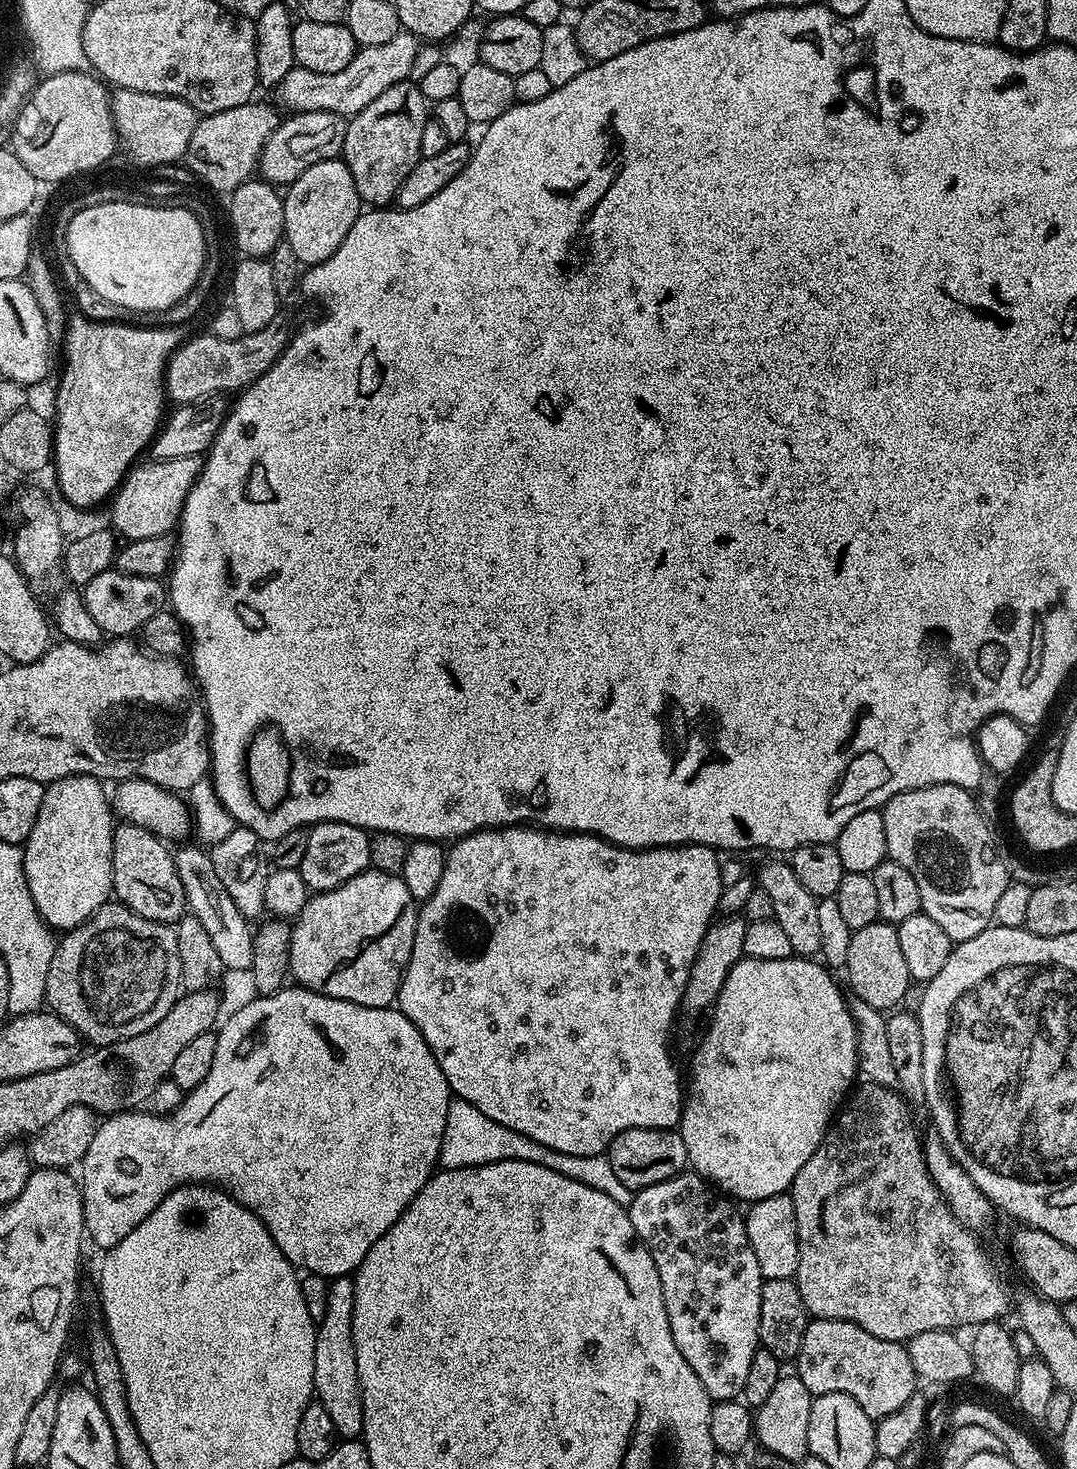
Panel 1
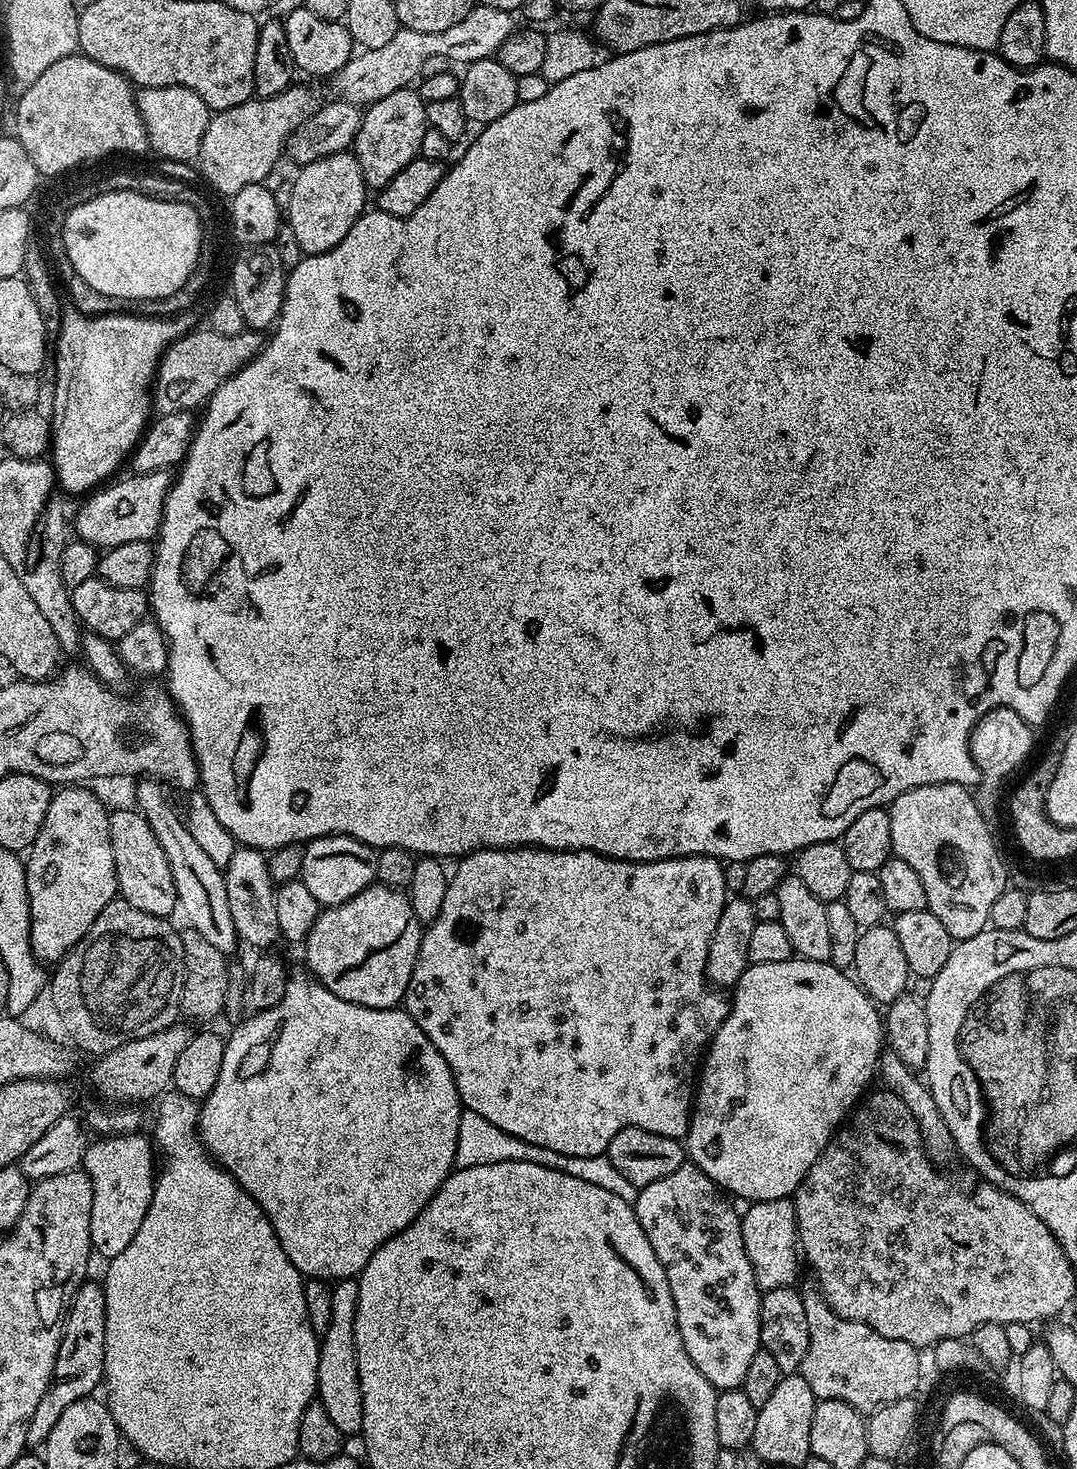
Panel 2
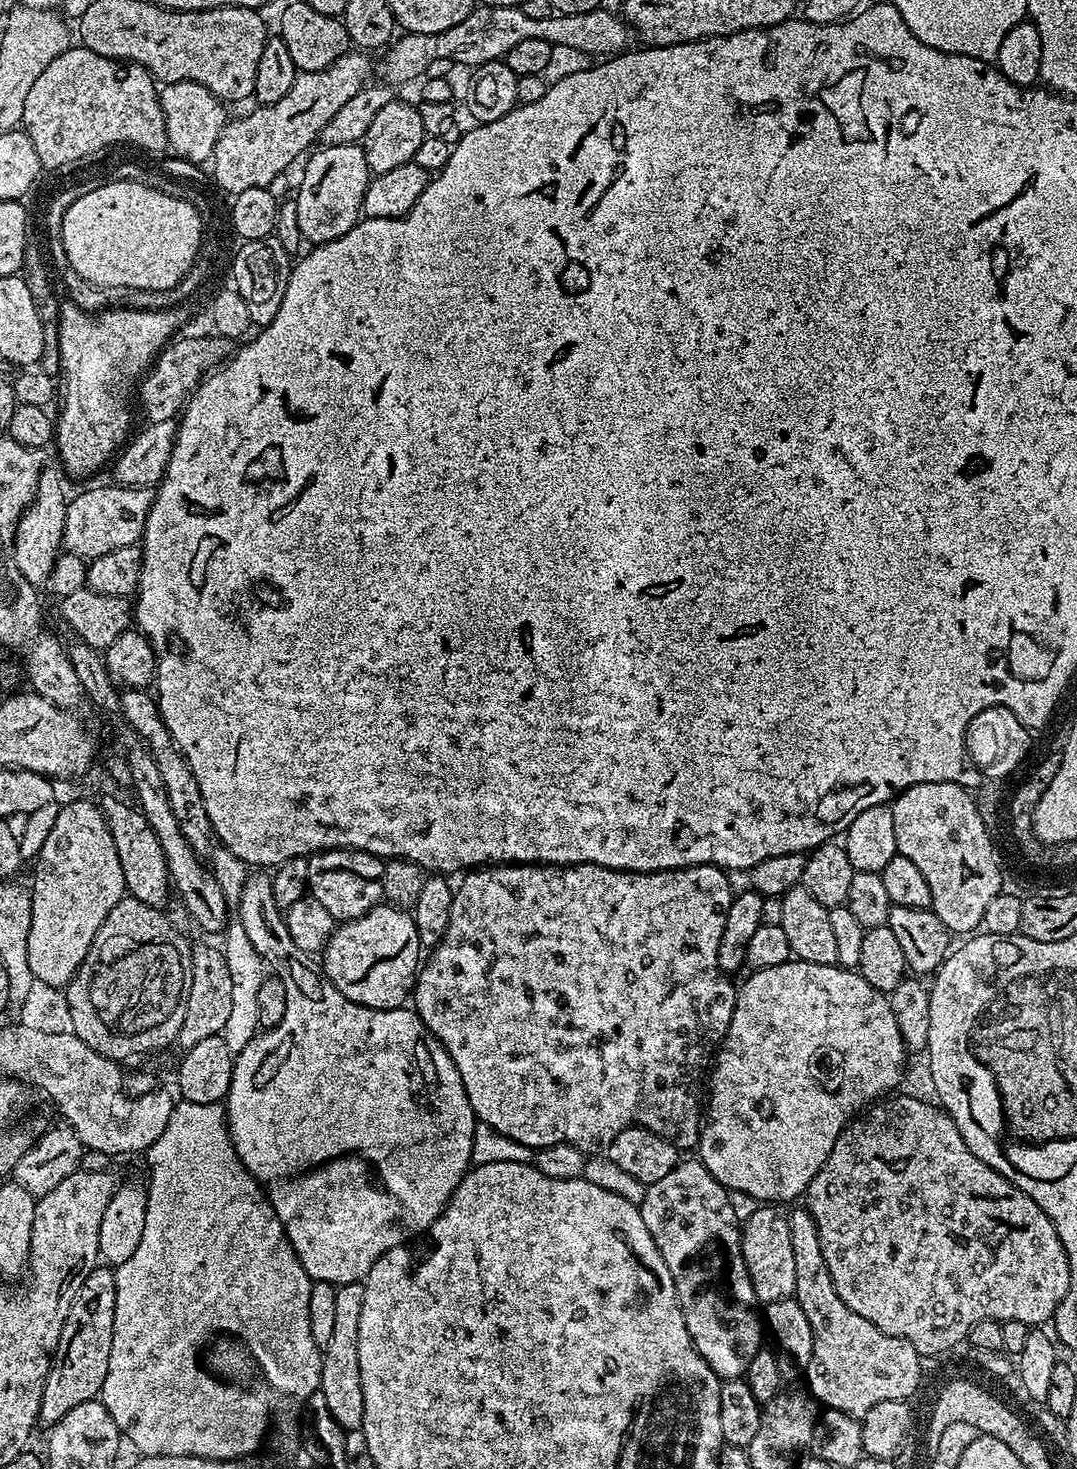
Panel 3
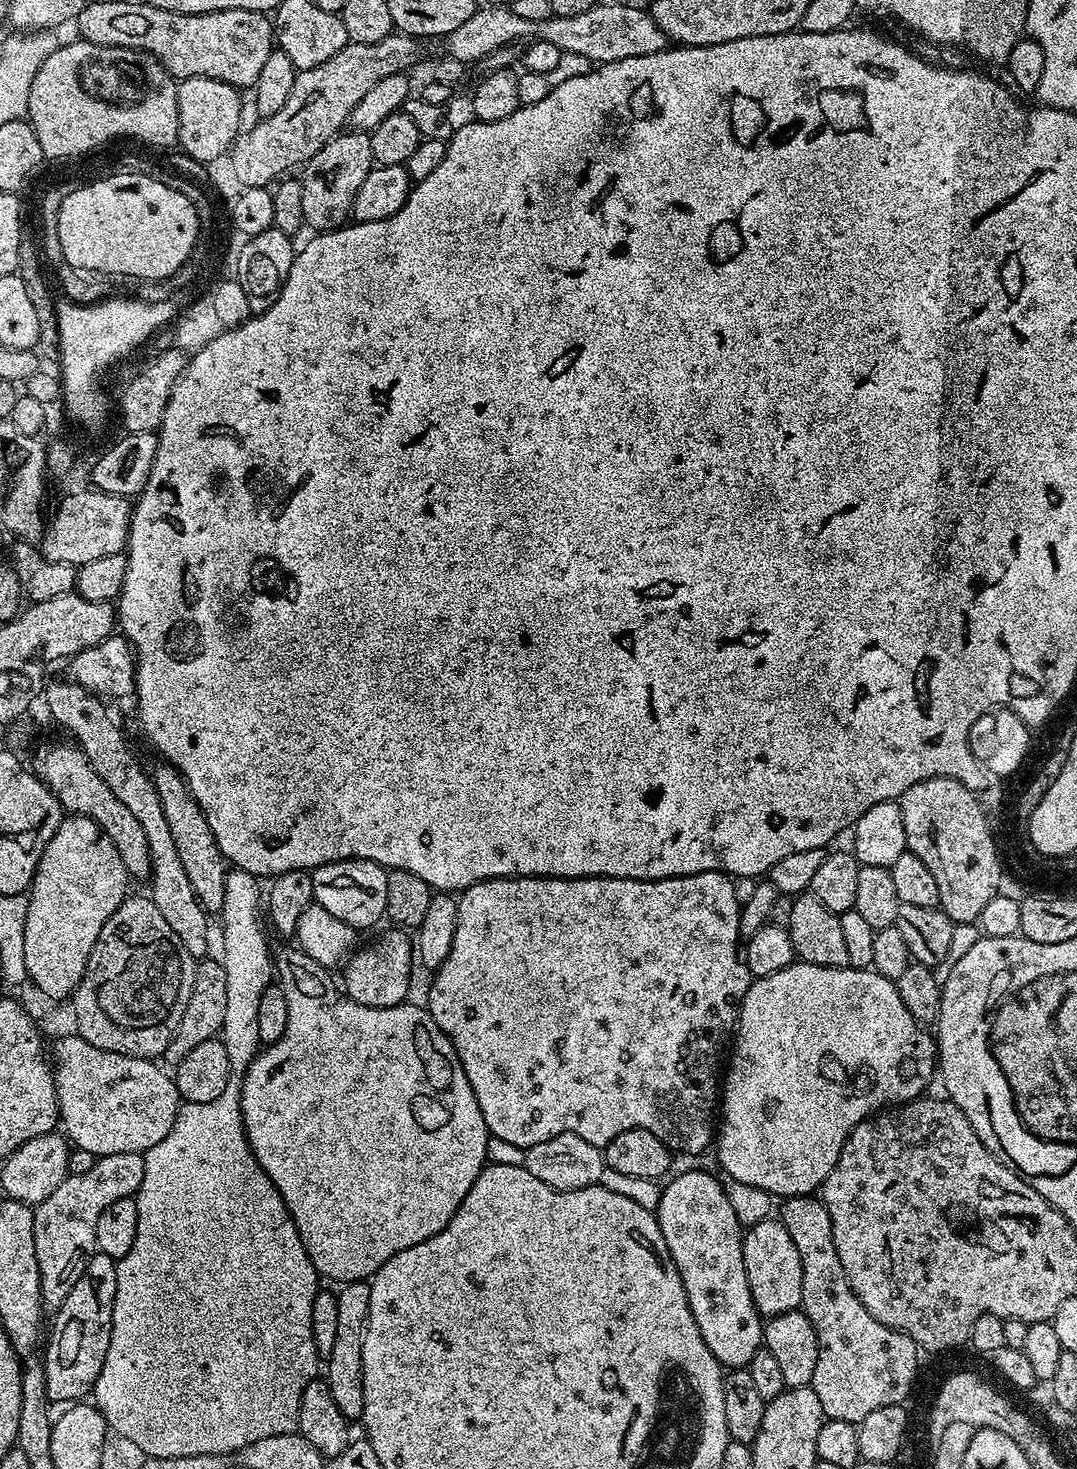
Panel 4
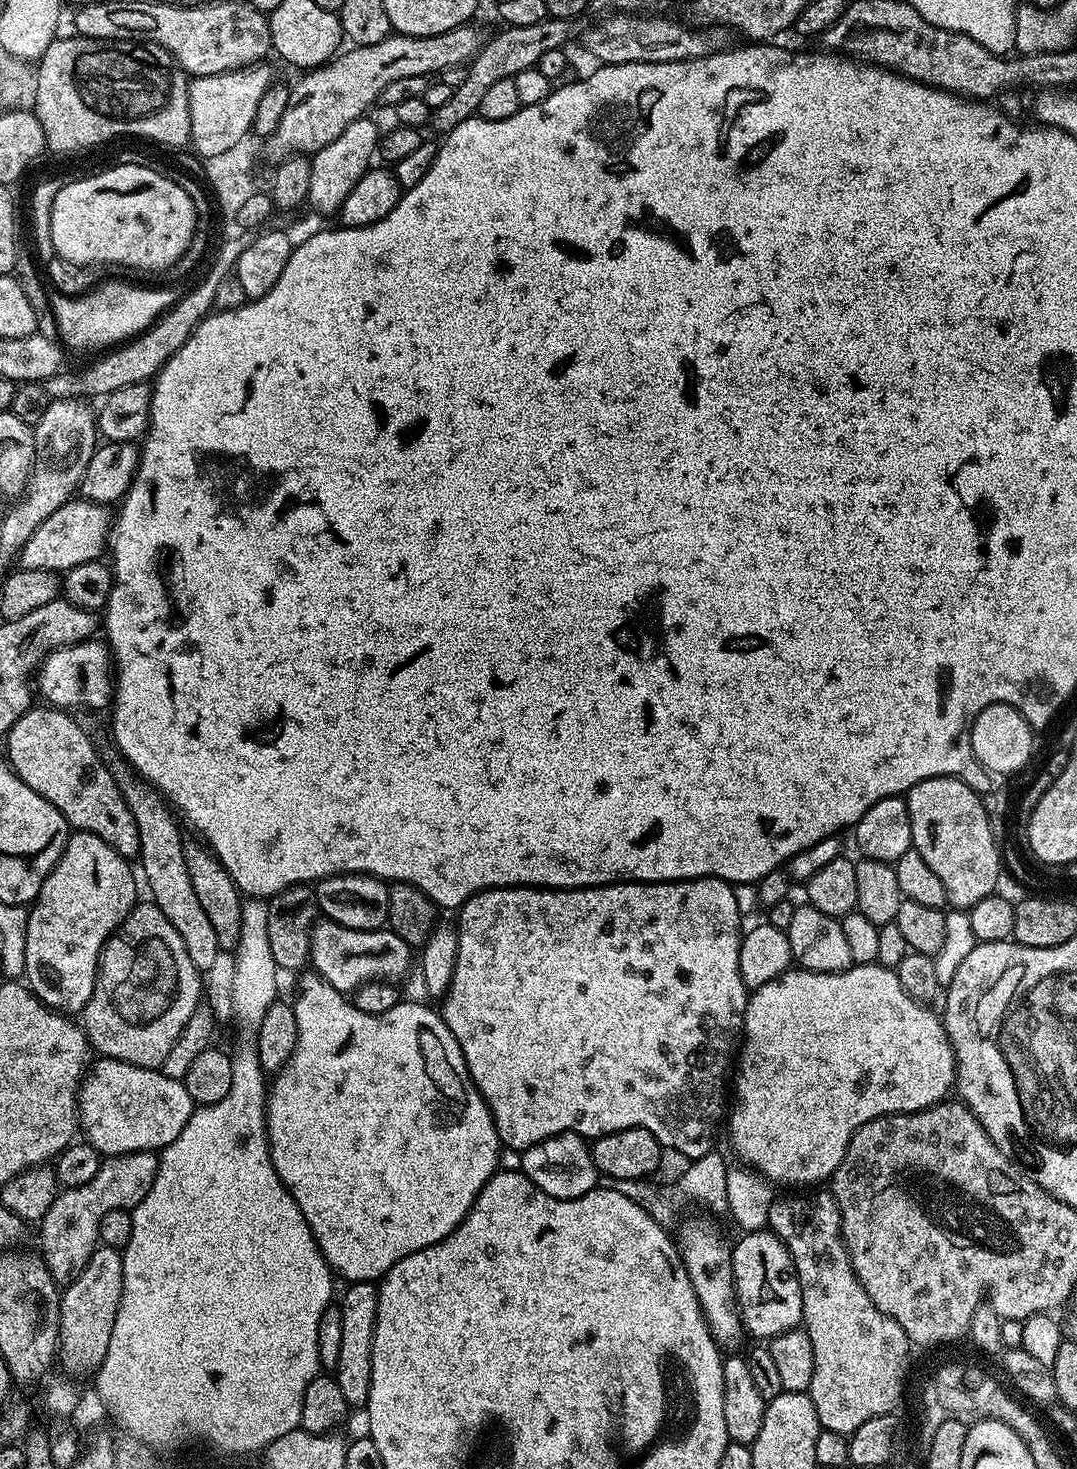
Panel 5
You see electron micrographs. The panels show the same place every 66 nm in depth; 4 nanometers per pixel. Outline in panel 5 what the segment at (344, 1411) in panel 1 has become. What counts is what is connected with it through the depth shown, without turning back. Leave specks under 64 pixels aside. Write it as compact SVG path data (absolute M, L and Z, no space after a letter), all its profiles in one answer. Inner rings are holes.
M352 1282L347 1285L344 1297L338 1300L342 1310L342 1347L338 1353L338 1366L334 1369L334 1375L342 1390L342 1398L348 1403L349 1409L367 1409L370 1398L370 1366L372 1365L372 1343L374 1342L374 1326L376 1325L376 1311L378 1310L378 1288L372 1282Z

